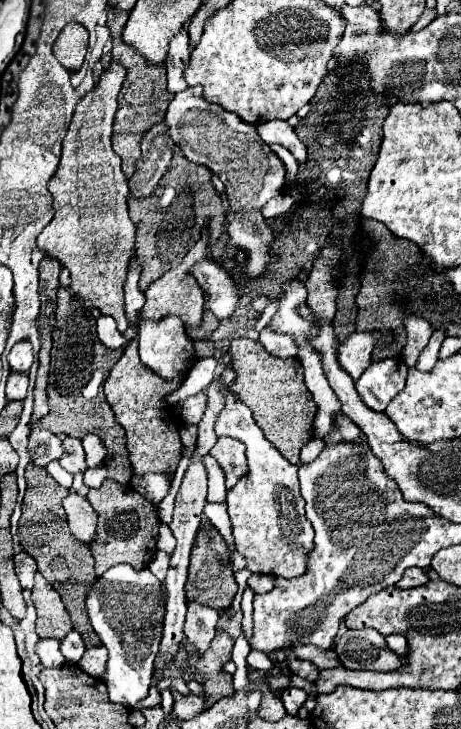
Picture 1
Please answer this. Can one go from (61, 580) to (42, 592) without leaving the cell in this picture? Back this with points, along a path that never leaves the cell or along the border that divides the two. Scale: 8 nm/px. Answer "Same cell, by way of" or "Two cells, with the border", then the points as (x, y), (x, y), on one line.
Two cells, with the border (38, 572), (44, 578), (47, 578), (47, 581), (61, 596), (74, 628)

